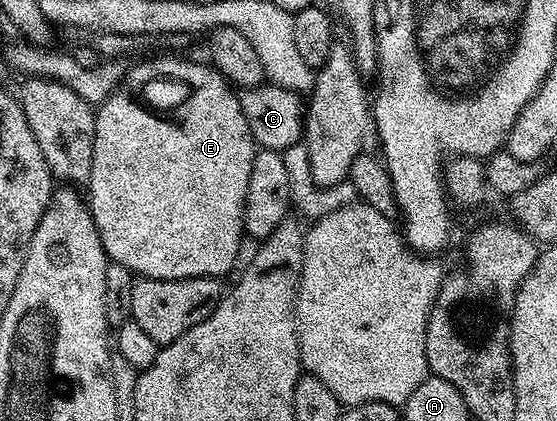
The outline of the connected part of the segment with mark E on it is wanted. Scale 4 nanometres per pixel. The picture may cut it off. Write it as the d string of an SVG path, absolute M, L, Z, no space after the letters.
M157 55L154 61L141 61L130 68L125 80L115 92L95 112L95 147L91 159L91 175L87 182L87 204L95 219L95 227L101 236L105 256L110 261L123 263L135 275L155 279L187 279L188 277L224 278L224 273L237 261L241 249L241 237L245 228L245 200L247 199L247 179L251 179L251 163L255 152L255 142L247 127L247 119L241 110L241 100L212 64L200 65L197 61L184 61L181 55Z

